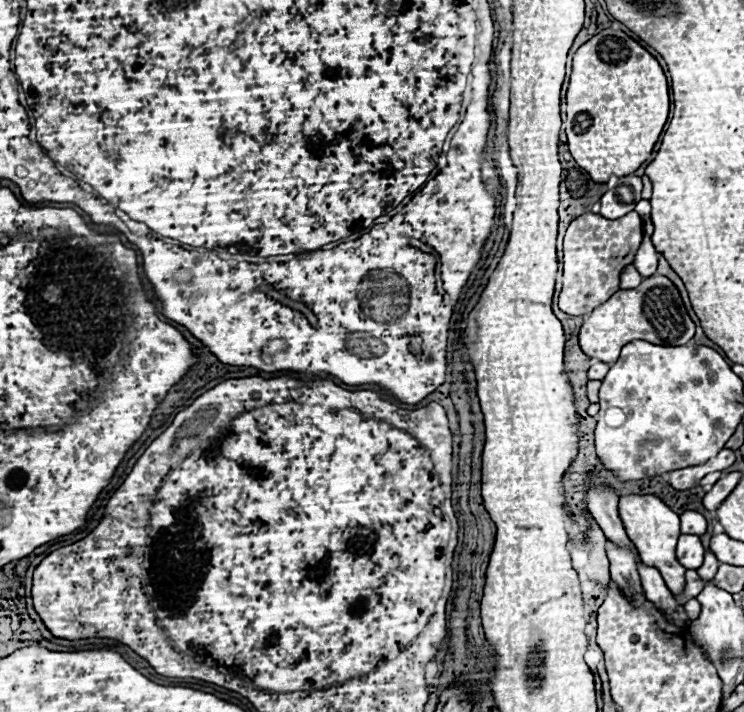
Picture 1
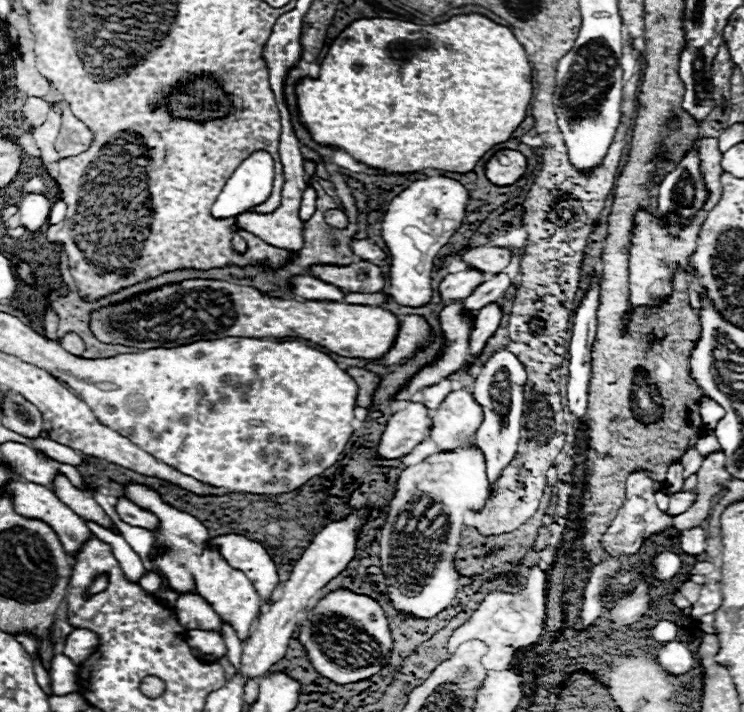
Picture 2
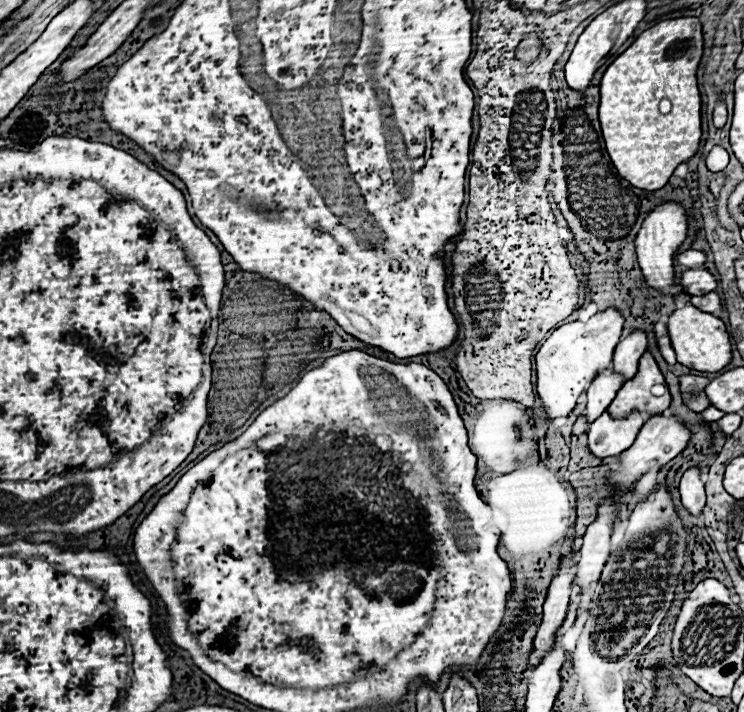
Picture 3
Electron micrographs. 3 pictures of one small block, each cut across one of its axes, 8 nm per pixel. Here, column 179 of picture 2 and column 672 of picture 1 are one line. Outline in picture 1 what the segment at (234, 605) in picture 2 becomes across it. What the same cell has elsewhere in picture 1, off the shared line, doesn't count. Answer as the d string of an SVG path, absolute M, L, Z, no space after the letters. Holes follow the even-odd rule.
M628 494L622 496L618 502L618 514L624 522L624 528L628 532L628 538L638 548L640 560L647 566L657 568L661 573L667 587L674 595L684 591L684 568L674 554L674 544L680 536L680 518L676 512L672 512L670 506L666 506L658 496L654 494Z

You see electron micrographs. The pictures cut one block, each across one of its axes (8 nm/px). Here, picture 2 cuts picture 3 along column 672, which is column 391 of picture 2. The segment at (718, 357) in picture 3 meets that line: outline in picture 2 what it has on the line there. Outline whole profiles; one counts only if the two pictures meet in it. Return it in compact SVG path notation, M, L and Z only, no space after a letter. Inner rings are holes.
M184 280L140 296L132 302L106 306L92 314L92 332L100 342L124 344L140 350L174 348L192 340L216 340L224 336L250 338L304 338L346 358L378 360L394 346L398 316L380 306L346 302L280 300L262 296L256 288L222 280Z

